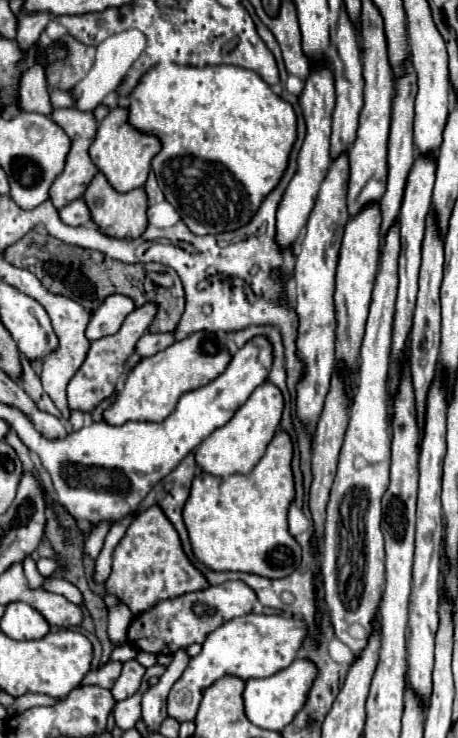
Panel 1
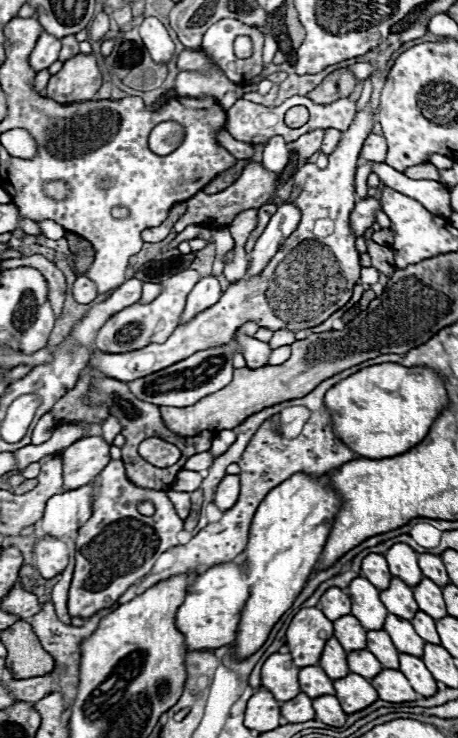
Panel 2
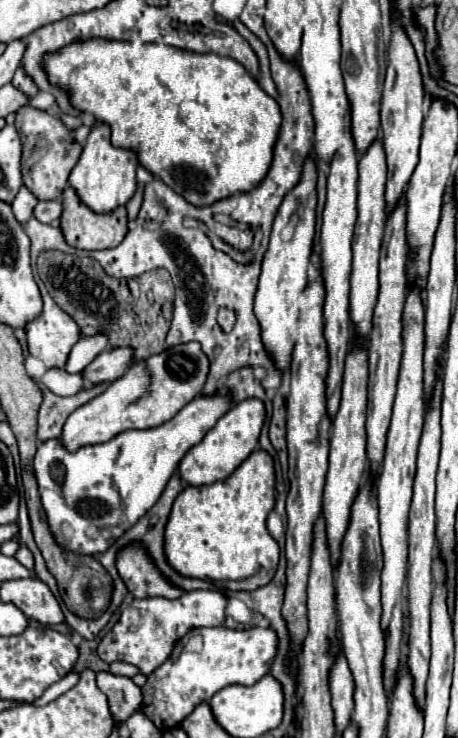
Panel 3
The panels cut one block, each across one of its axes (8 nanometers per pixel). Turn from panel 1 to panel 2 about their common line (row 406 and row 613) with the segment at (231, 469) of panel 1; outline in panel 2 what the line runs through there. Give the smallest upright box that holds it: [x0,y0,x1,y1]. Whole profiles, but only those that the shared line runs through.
[230,474,340,660]

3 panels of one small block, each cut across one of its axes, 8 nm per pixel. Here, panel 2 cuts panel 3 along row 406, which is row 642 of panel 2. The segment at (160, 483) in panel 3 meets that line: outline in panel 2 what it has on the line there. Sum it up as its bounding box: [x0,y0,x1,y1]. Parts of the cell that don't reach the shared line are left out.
[176,562,248,652]

